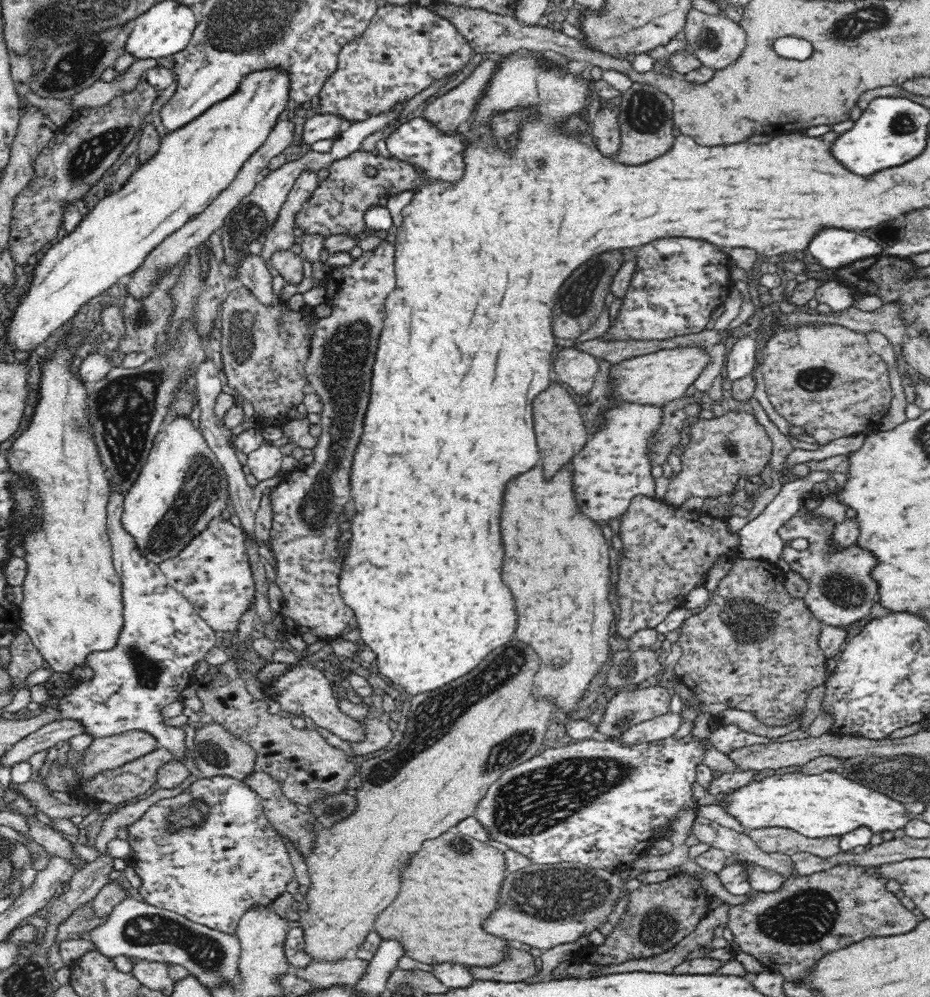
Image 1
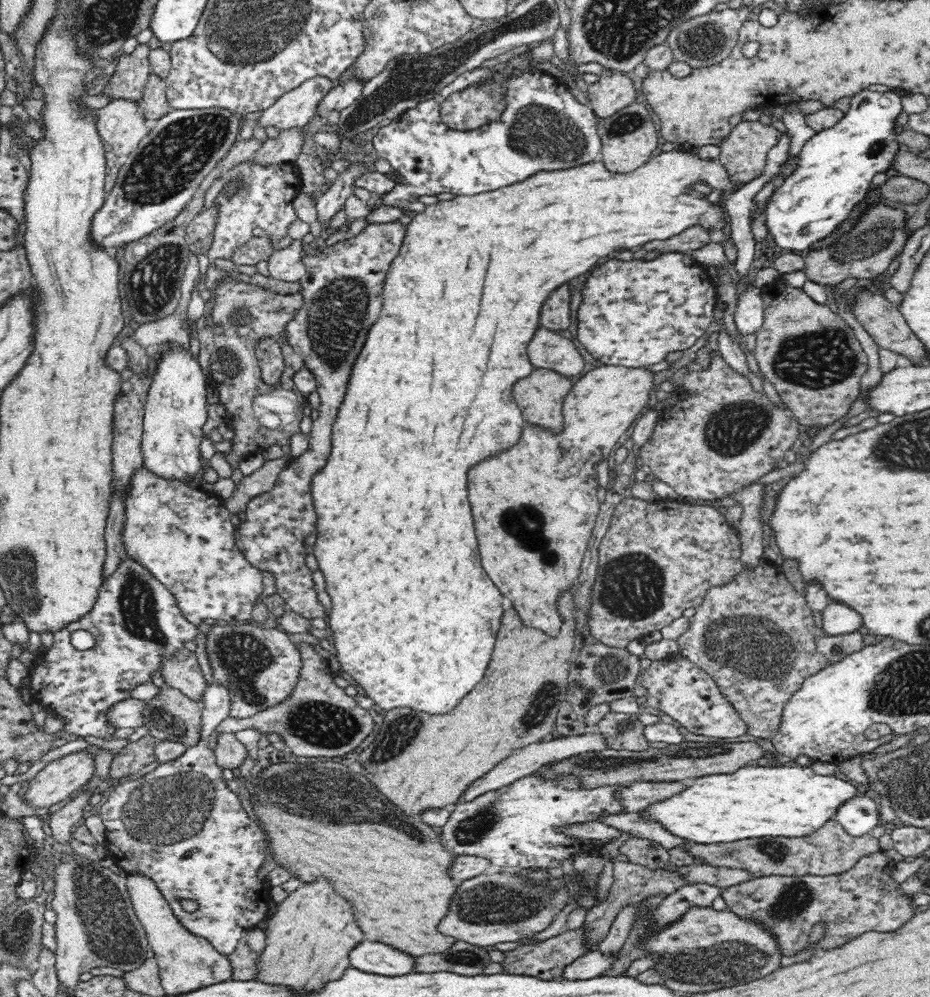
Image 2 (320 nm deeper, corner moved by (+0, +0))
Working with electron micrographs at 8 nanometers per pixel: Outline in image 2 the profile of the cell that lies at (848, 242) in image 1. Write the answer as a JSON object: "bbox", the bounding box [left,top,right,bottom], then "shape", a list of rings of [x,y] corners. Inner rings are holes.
{"bbox":[764,89,902,253],"shape":[[[864,89],[850,97],[848,112],[832,128],[824,129],[812,136],[803,146],[796,158],[792,172],[784,178],[782,186],[776,189],[764,206],[767,234],[770,235],[770,247],[765,250],[774,251],[790,249],[803,253],[818,245],[823,238],[830,236],[840,224],[847,221],[850,212],[867,196],[871,188],[874,174],[886,172],[890,162],[898,150],[894,125],[896,116],[902,112],[898,89],[884,92]]]}

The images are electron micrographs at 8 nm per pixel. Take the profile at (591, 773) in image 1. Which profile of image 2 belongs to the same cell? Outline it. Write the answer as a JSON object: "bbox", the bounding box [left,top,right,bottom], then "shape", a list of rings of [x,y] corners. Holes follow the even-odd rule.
{"bbox":[436,775,623,870],"shape":[[[530,775],[498,790],[485,792],[486,794],[478,796],[475,800],[455,805],[452,814],[448,816],[448,822],[436,835],[440,837],[442,847],[456,856],[479,856],[498,866],[522,866],[522,868],[530,868],[530,866],[540,868],[541,866],[557,870],[564,858],[570,858],[573,861],[577,854],[596,853],[600,851],[600,848],[590,839],[576,839],[564,835],[556,831],[556,826],[596,821],[598,814],[623,812],[621,805],[613,796],[616,790],[620,790],[620,787],[601,786],[585,789],[578,785],[578,779],[574,777],[564,777],[559,781],[546,781],[542,777]]]}

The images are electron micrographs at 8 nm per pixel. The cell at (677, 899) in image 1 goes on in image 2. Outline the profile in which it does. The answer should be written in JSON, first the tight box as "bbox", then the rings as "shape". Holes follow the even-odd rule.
{"bbox":[500,929,586,980],"shape":[[[584,929],[560,933],[560,936],[554,936],[538,943],[520,944],[514,950],[502,953],[504,959],[500,965],[504,973],[533,976],[542,980],[556,979],[568,964],[586,954]]]}

